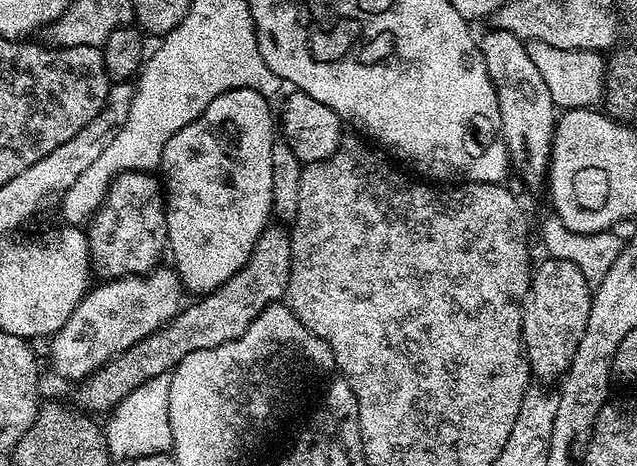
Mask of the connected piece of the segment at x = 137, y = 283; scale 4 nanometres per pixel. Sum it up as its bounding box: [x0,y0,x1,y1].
[47,267,183,381]

